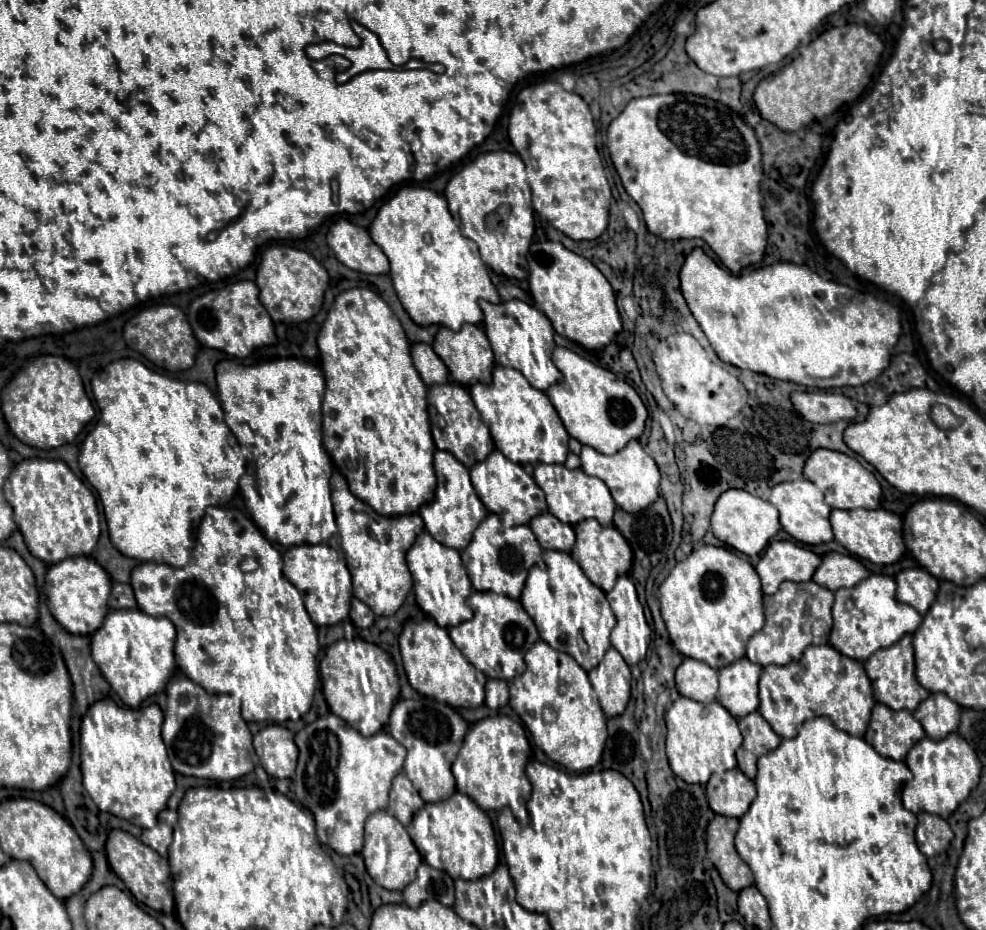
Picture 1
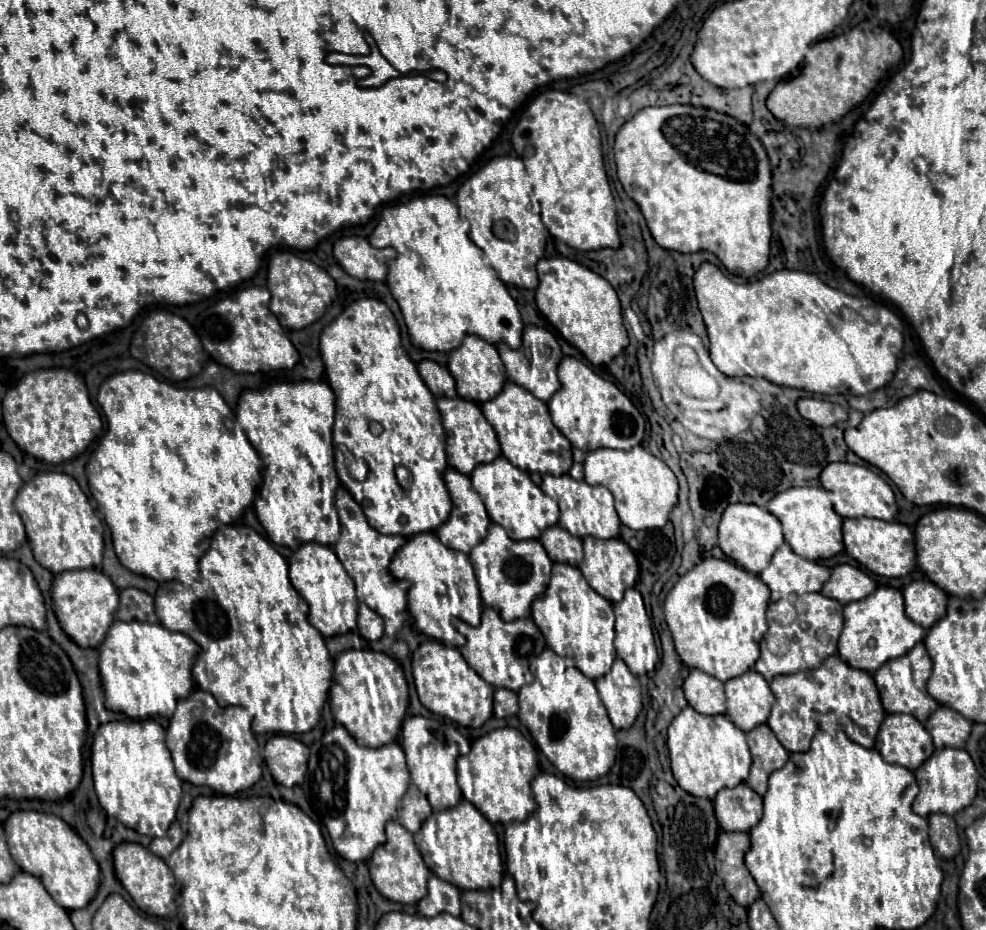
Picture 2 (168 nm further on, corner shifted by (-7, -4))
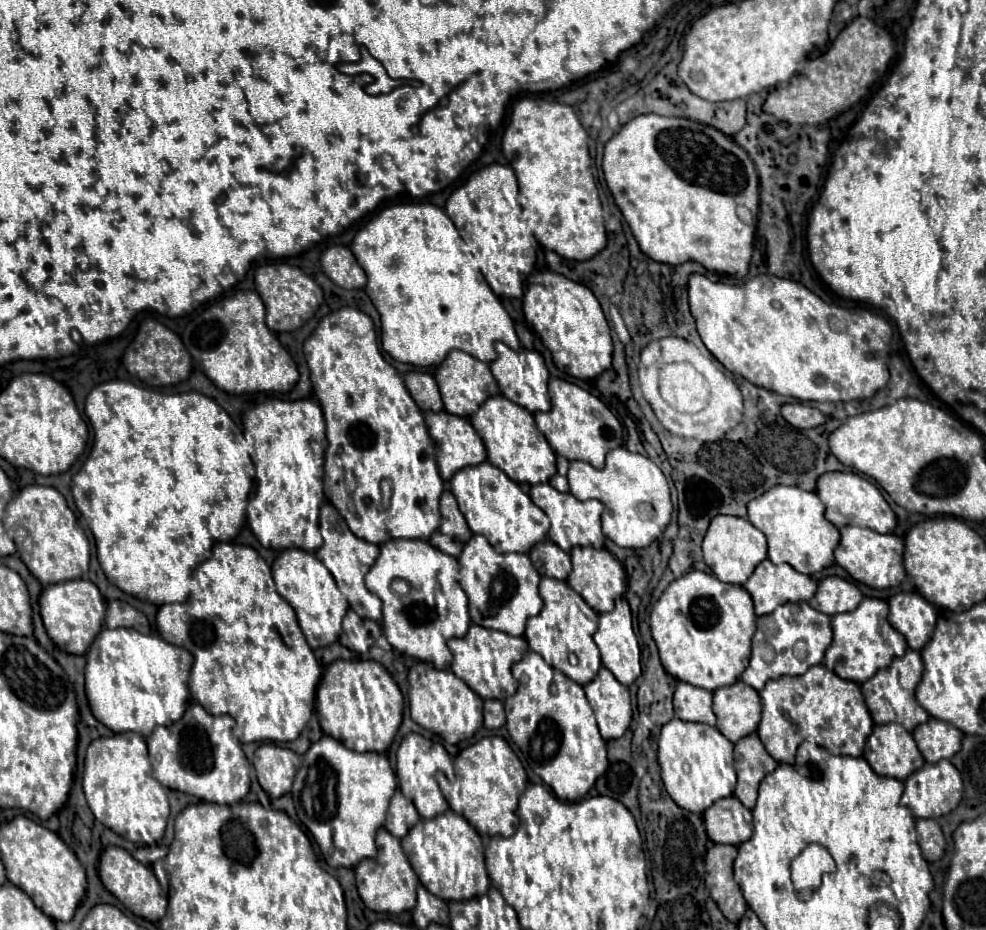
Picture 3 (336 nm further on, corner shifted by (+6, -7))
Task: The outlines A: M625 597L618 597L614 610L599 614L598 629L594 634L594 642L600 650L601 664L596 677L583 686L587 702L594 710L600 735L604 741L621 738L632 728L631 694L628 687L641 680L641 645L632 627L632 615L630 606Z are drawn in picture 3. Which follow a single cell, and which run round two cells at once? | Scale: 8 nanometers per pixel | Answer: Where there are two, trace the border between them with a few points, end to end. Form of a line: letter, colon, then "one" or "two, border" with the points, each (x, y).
A: two, border (603, 667), (615, 677), (627, 687)

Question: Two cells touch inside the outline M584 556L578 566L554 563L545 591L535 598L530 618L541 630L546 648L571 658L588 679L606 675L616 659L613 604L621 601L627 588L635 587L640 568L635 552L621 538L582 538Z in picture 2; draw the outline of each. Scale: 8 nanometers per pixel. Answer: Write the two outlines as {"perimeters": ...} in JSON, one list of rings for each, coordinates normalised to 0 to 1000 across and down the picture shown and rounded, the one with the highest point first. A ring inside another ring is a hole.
{"perimeters":[[[[594,575],[590,578],[592,598],[586,608],[595,627],[608,640],[611,640],[619,648],[627,648],[633,641],[636,632],[644,631],[649,619],[649,611],[644,594],[633,584],[630,578],[608,580],[601,575]]],[[[562,605],[553,635],[539,649],[538,665],[549,677],[554,697],[579,708],[596,730],[608,730],[620,720],[625,709],[622,649],[599,632],[586,609]]]]}

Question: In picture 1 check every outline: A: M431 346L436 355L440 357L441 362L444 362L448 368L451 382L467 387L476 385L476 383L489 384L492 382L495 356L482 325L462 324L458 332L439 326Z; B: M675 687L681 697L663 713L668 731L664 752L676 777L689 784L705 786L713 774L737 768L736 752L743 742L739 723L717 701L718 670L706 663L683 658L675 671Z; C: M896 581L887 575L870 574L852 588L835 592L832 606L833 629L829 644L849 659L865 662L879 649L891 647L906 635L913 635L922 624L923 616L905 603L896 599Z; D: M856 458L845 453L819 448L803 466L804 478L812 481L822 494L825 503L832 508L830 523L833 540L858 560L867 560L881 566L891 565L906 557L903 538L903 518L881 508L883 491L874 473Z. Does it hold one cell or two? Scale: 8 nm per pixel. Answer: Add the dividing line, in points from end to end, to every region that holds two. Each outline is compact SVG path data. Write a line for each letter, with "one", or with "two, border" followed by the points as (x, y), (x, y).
A: one
B: two, border (681, 696), (687, 696), (703, 703), (716, 700)
C: one
D: two, border (832, 508), (844, 508), (846, 510), (859, 507), (869, 509), (880, 508)

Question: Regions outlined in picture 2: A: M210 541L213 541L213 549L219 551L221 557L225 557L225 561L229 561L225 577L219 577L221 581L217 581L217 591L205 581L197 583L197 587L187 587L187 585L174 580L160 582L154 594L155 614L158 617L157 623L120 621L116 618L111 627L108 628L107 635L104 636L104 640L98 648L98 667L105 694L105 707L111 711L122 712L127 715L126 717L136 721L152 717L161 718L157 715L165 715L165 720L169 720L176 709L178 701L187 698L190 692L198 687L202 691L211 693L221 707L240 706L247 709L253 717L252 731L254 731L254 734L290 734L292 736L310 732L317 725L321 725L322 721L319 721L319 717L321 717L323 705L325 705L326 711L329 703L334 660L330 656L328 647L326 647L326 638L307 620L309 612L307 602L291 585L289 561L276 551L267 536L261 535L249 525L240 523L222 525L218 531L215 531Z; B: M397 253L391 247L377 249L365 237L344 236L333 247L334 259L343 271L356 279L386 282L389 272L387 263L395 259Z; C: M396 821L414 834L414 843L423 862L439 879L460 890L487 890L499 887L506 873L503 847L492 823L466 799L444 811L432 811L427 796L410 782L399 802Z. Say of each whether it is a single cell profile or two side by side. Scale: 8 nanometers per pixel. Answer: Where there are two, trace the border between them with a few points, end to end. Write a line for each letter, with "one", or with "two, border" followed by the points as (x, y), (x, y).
A: two, border (157, 622), (183, 632), (197, 645), (191, 668), (195, 686)
B: one
C: two, border (434, 812), (421, 824), (418, 831), (413, 833)

